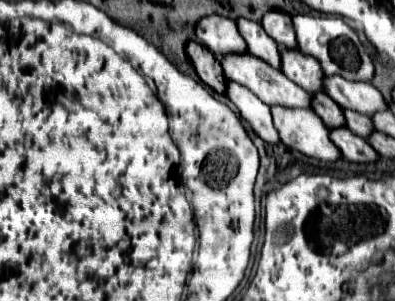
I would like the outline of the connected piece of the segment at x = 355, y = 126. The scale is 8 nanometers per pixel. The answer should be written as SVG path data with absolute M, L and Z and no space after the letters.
M345 110L347 114L347 128L361 136L361 138L369 138L369 134L375 132L375 126L373 126L373 120L371 116L363 116L363 114L355 114L353 110Z

